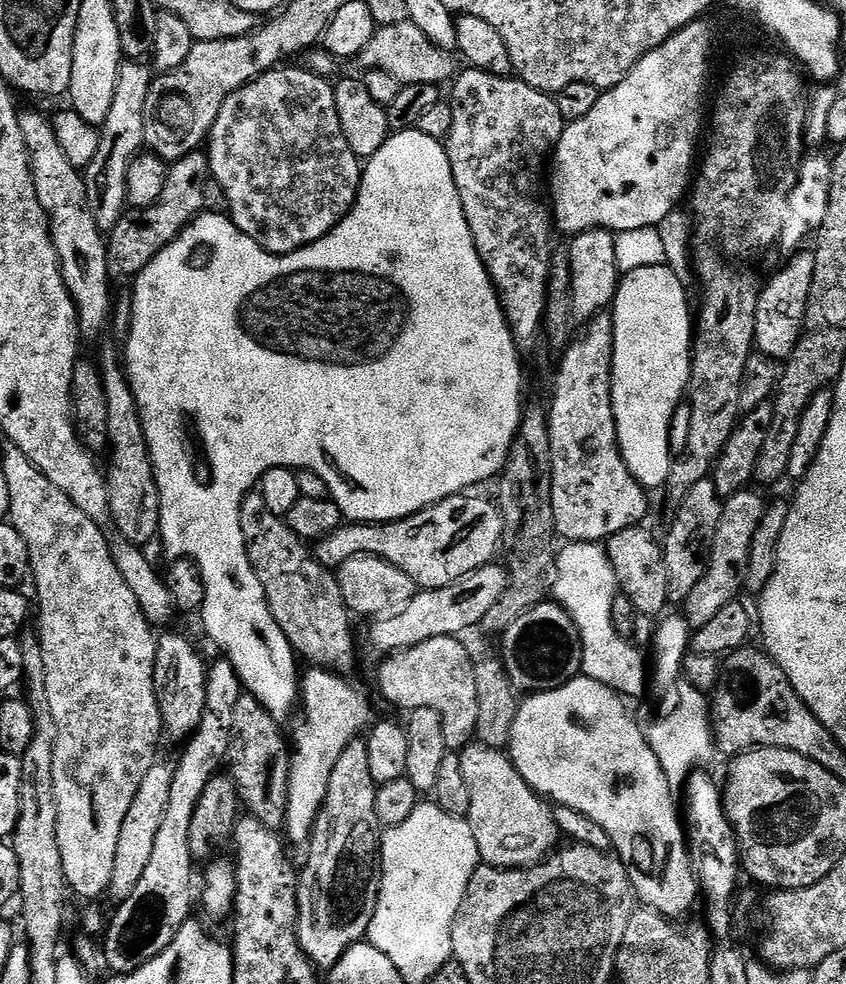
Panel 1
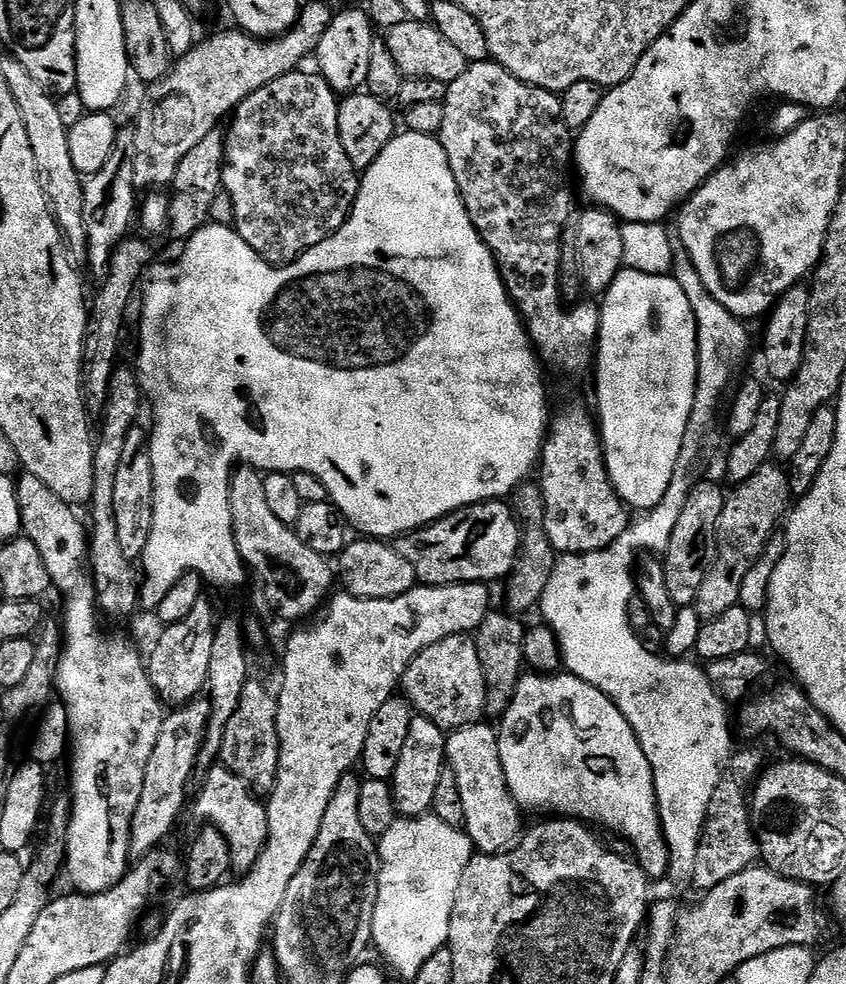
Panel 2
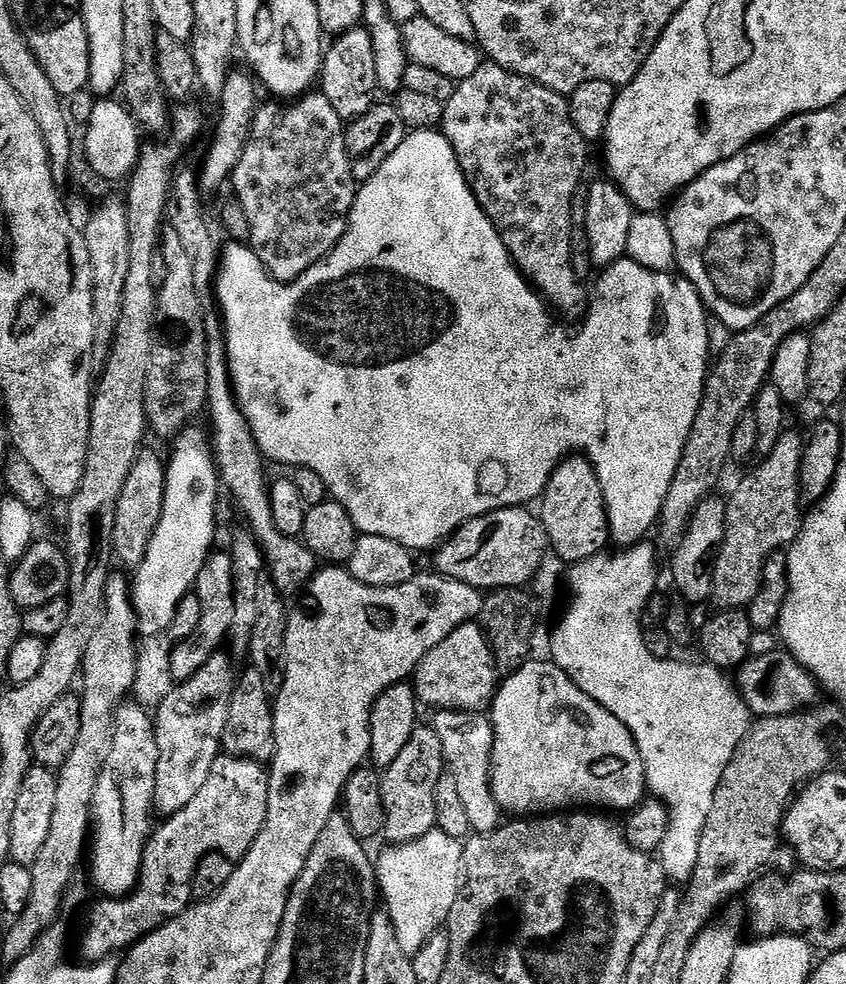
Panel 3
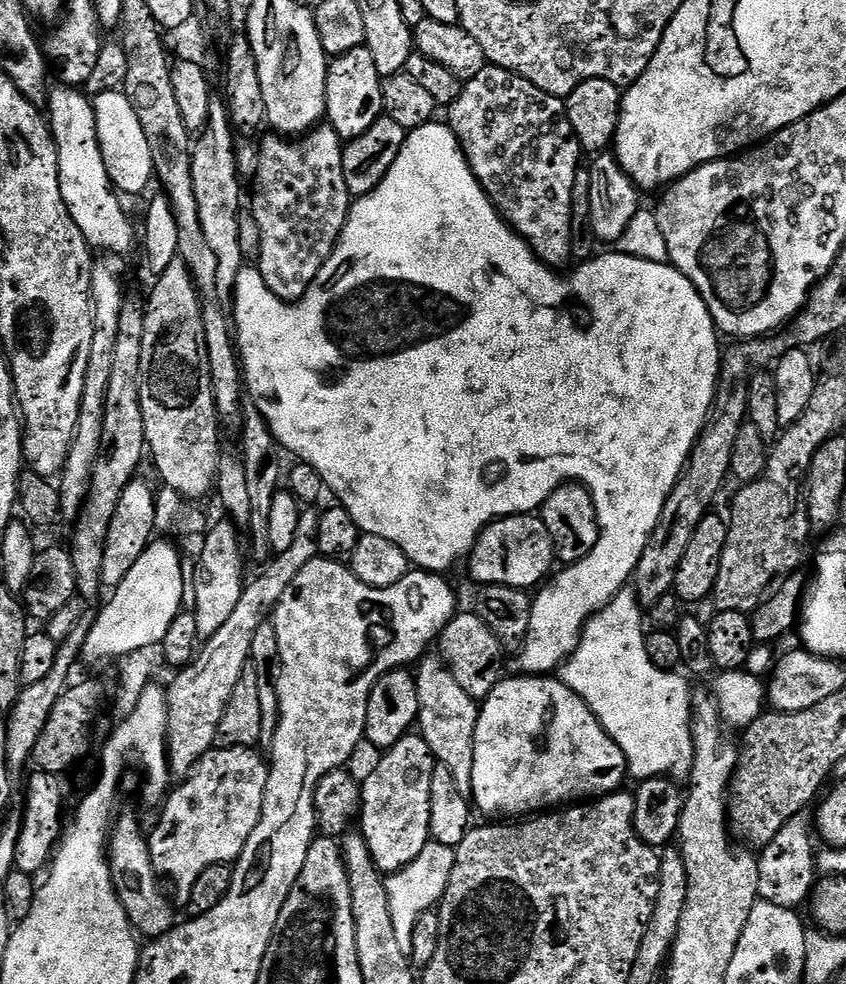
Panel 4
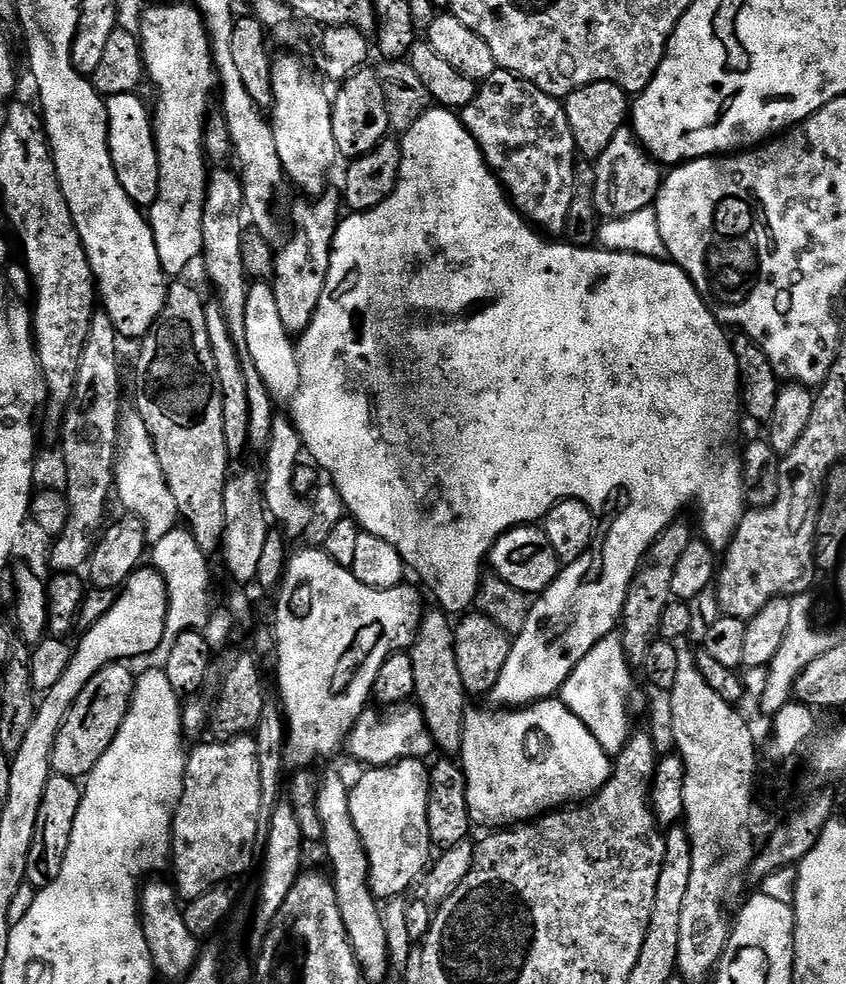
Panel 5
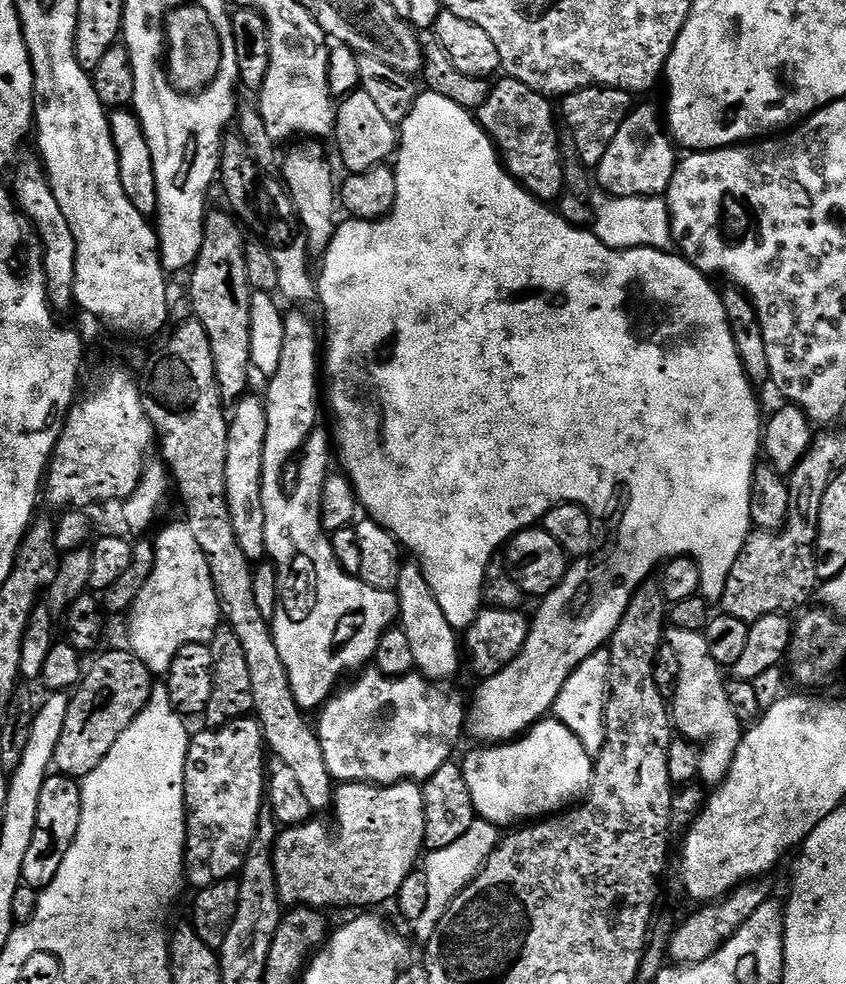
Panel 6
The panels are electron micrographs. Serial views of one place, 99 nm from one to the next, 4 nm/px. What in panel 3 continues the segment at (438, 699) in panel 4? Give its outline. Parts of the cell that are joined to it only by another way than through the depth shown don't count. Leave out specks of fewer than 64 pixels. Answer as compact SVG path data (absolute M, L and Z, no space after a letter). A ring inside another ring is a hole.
M440 710L430 720L430 727L438 734L446 770L458 782L458 795L462 798L470 818L473 833L492 832L502 820L502 809L496 805L492 793L492 742L494 732L491 719L479 712L449 712Z

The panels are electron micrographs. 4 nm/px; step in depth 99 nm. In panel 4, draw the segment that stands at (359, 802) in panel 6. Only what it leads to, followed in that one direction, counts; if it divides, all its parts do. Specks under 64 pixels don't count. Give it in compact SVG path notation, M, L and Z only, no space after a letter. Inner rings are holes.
M419 734L403 736L372 768L360 785L358 828L370 846L372 861L381 874L401 872L430 843L430 778L436 756Z

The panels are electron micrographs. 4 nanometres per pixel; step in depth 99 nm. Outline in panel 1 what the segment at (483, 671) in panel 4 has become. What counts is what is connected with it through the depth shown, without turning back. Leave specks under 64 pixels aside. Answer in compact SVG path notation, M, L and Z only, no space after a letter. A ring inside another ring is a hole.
M439 636L430 638L413 648L404 648L401 652L391 653L388 660L380 668L380 688L384 696L392 704L397 704L403 710L425 708L438 710L444 723L444 742L449 749L463 750L476 740L478 726L478 686L474 682L474 656L468 653L463 639L454 636Z

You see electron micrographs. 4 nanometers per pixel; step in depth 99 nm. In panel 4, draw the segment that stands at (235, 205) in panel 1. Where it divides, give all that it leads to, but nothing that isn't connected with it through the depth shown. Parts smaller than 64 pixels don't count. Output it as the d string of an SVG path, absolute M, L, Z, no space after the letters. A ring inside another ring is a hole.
M321 123L299 138L268 135L272 136L258 144L257 172L254 177L256 189L252 192L250 210L254 214L254 222L258 222L258 234L261 235L258 267L262 278L277 301L291 302L301 300L314 278L318 278L318 270L322 270L340 240L354 198L348 193L346 174L342 174L344 144L331 124Z

